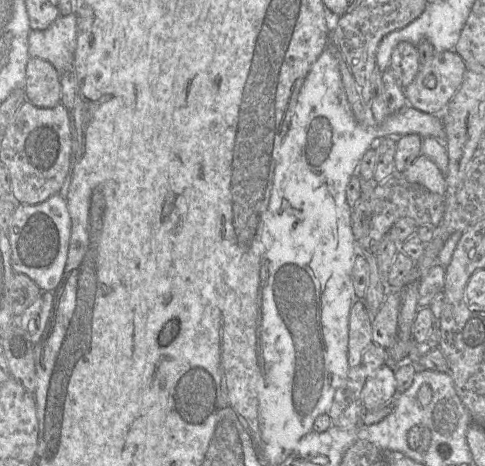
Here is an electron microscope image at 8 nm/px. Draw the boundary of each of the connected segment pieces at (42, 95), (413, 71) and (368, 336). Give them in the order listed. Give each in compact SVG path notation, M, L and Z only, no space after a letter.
M29 58L26 66L25 95L27 101L39 108L53 108L60 104L60 77L50 62Z
M406 41L398 43L391 54L390 69L403 88L414 80L419 68L416 47Z
M355 300L349 316L349 367L357 366L364 350L372 343L372 327L370 315L364 301Z

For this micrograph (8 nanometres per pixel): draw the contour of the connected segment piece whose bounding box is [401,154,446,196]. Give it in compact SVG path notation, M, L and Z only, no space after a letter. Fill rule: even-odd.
M420 155L401 175L409 182L417 183L432 193L444 196L446 176L425 155Z

